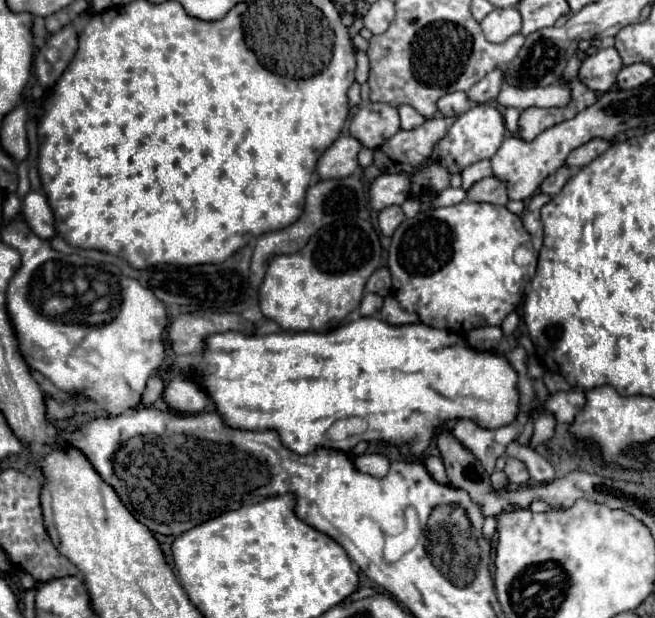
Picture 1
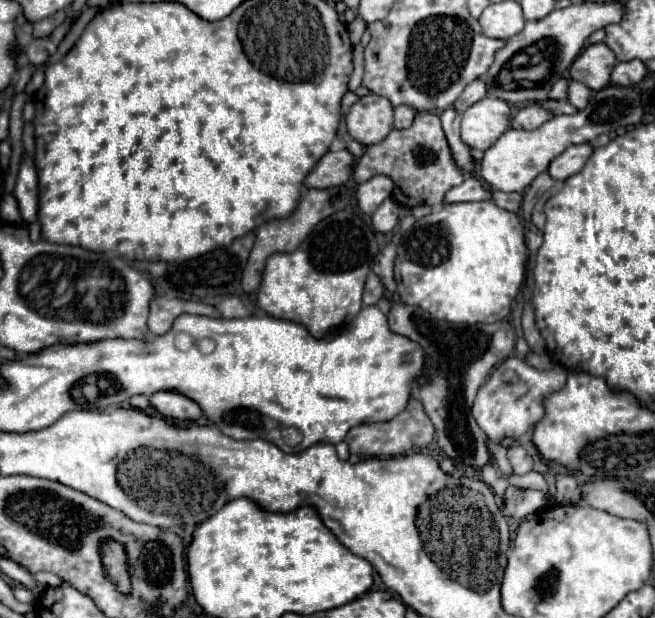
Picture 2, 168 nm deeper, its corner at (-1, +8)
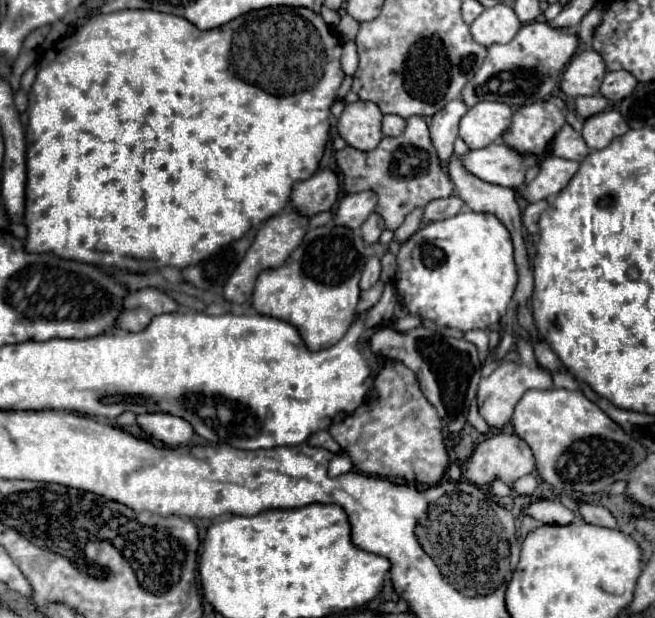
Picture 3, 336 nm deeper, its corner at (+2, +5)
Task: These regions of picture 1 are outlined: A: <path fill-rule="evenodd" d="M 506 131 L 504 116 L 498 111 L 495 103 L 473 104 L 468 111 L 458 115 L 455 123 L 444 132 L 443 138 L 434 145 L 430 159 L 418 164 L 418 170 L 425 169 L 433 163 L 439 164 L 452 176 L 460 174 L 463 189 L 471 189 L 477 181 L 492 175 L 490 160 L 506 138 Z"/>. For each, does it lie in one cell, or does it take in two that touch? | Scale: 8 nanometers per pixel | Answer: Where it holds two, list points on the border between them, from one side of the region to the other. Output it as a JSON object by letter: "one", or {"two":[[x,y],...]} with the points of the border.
{"A":{"two":[[489,160],[484,159],[473,162],[461,174]]}}

